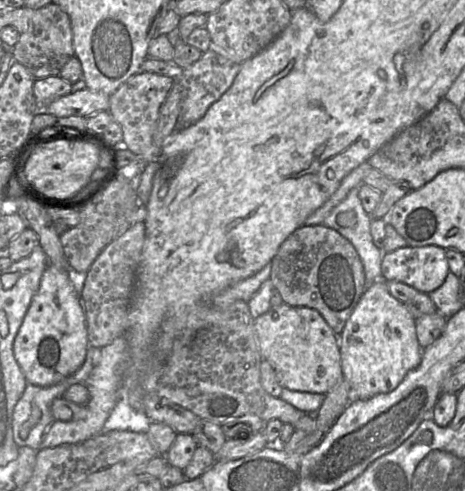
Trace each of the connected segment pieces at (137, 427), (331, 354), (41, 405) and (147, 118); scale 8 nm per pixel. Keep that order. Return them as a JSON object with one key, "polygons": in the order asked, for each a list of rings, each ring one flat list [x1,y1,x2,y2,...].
{"polygons":[[[122,388,119,400,110,413,111,415,103,424,101,433,116,430,146,433,151,424,145,413,136,411,130,406,128,396]],[[282,303,271,307,266,313,254,318,254,328,261,356,273,368,279,384,286,389,326,394,344,380,339,336,316,310,309,307,295,307]],[[89,345,83,365,72,375,68,376,61,382,48,386,41,387,28,383,26,388,20,397,19,401,15,405,13,411,13,436,14,441,19,447,27,446,34,450,40,449,43,435,48,429,48,426,55,421,52,412,51,404,54,399,63,397,64,392,75,384,84,384,91,373,93,366,96,365,100,359,100,348]],[[139,71,138,73,129,77,118,89,109,97,109,113,113,120,117,121,123,133,122,146,132,151,136,156,143,155,153,144,153,134,159,117,159,112,162,104,165,101,169,91,174,84,174,77,160,75,152,72]]]}

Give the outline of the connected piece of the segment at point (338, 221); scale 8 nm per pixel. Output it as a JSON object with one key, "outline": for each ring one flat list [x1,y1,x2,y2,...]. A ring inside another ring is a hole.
{"outline":[[354,188,333,208,322,223,353,244,364,267,366,288,383,279,381,273,383,252,373,242,370,233,371,222,372,216,364,210,358,188]]}

